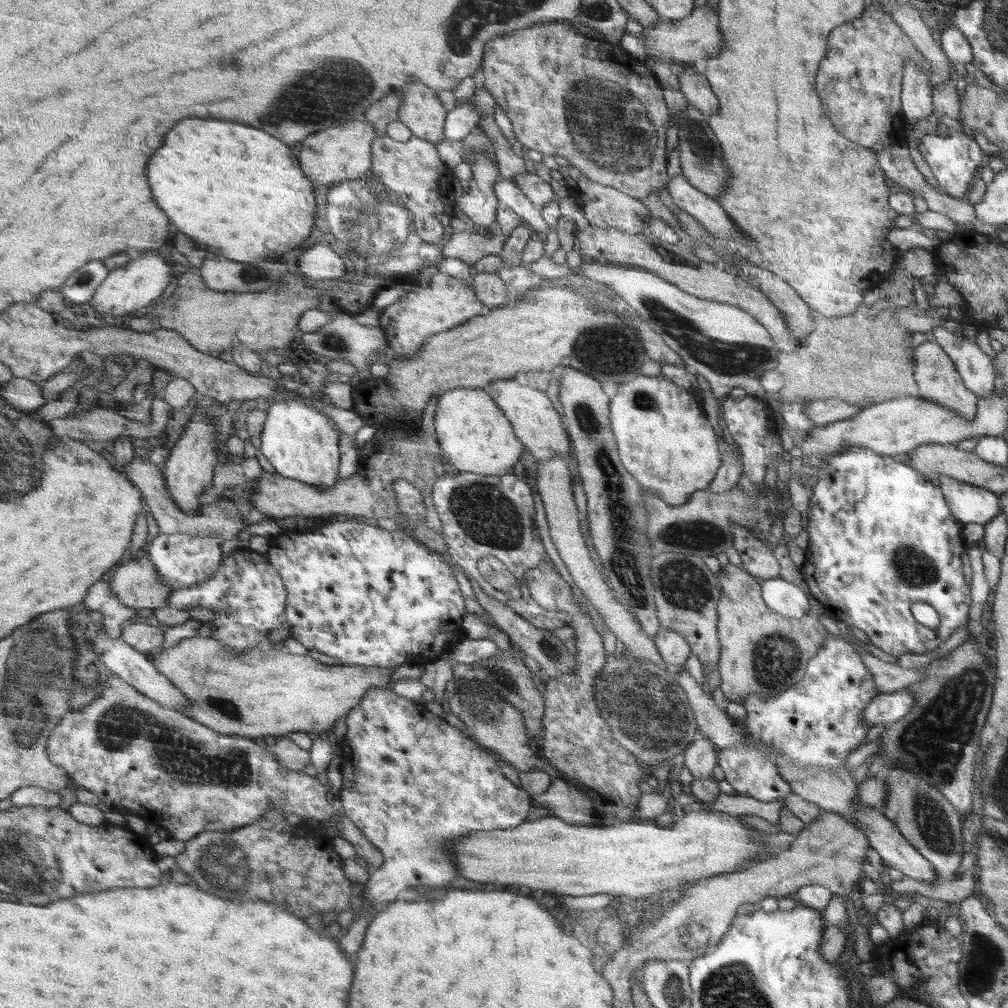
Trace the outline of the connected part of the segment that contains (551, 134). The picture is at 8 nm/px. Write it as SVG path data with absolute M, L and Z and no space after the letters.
M561 21L541 22L488 42L480 70L484 75L483 86L496 99L500 108L506 112L516 140L521 142L526 149L537 150L546 156L552 156L552 154L563 156L569 164L580 170L590 180L615 188L639 200L644 199L669 181L666 173L667 132L671 127L671 122L669 121L669 110L663 95L663 88L654 73L649 69L647 70L642 62L634 60L633 55L620 45L587 38L572 25L564 24Z

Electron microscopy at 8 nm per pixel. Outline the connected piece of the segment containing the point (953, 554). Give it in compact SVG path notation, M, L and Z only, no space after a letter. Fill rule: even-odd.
M851 446L842 449L834 456L826 458L826 468L820 470L817 474L818 483L813 487L811 492L812 498L809 500L809 507L812 509L810 513L810 521L807 526L809 534L809 545L806 548L805 562L806 567L800 569L801 576L804 577L808 586L809 593L816 598L825 610L825 614L844 622L848 626L855 626L862 630L868 636L870 643L876 648L880 648L886 654L894 656L902 656L902 654L914 654L916 657L923 659L923 654L936 650L942 642L946 642L950 635L959 626L964 626L968 618L968 610L972 606L972 598L970 598L970 588L964 580L964 572L962 572L962 536L960 536L960 526L953 514L950 514L950 524L948 524L948 508L946 508L946 500L943 492L940 492L932 482L926 482L916 470L906 466L902 459L898 457L884 456L874 454L873 450L863 446ZM916 602L924 602L936 609L940 617L939 625L932 629L924 627L920 624L911 613L912 604Z

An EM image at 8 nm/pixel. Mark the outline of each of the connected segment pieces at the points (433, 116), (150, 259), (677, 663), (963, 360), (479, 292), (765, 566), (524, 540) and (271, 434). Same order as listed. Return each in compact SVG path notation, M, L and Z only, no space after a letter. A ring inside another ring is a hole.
M412 79L400 90L399 121L403 122L414 136L427 139L430 142L444 140L442 128L446 110L436 98L432 88L426 88L420 79Z
M152 250L144 254L136 254L131 264L127 264L120 270L111 271L106 282L98 289L91 300L93 308L105 317L126 316L128 312L140 312L140 308L146 308L158 300L168 284L172 282L172 265L166 262L164 256L152 254Z
M661 628L654 640L667 670L672 674L679 673L691 653L684 637L673 630Z
M942 325L932 330L930 338L943 347L955 363L963 383L977 396L985 397L995 390L996 370L993 360L968 337L950 333Z
M474 272L474 278L470 280L474 294L486 310L503 306L508 299L508 292L504 281L496 273Z
M732 524L731 530L733 534L731 546L740 553L743 568L763 579L778 578L780 565L765 542L753 537L736 524Z
M461 471L459 474L447 474L436 482L432 502L442 525L448 557L478 582L486 596L503 602L538 628L553 630L568 624L568 620L560 618L559 611L548 612L536 603L526 586L526 577L535 566L550 563L555 568L555 565L544 554L544 546L534 538L534 500L524 480L518 480L513 473L504 476ZM488 555L495 556L516 577L521 598L504 595L478 575L477 562Z
M271 400L267 409L267 419L261 432L260 453L262 453L272 468L286 478L314 486L320 489L330 489L336 485L338 478L338 432L330 430L328 417L314 407L297 400Z

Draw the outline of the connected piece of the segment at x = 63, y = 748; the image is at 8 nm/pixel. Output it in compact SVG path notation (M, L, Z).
M110 671L108 676L109 682L107 682L107 688L105 688L103 694L86 708L79 708L79 710L69 712L61 720L58 728L54 730L54 734L52 734L48 741L48 754L54 761L54 764L63 766L71 775L74 784L93 791L103 800L103 807L105 809L119 813L129 810L147 820L149 824L166 828L172 839L182 841L193 839L196 835L207 830L233 831L241 826L260 820L263 814L267 813L268 807L284 807L286 814L294 812L303 820L306 817L310 817L319 822L330 818L336 813L336 809L332 806L332 799L329 796L328 785L322 785L314 776L314 773L280 766L278 758L275 758L275 754L268 752L268 750L262 750L260 746L256 746L254 739L250 740L248 737L234 734L221 734L210 726L206 726L203 722L198 722L198 720L182 714L180 710L161 705L156 699L150 698L148 695L140 692L135 686L126 682L119 674Z

